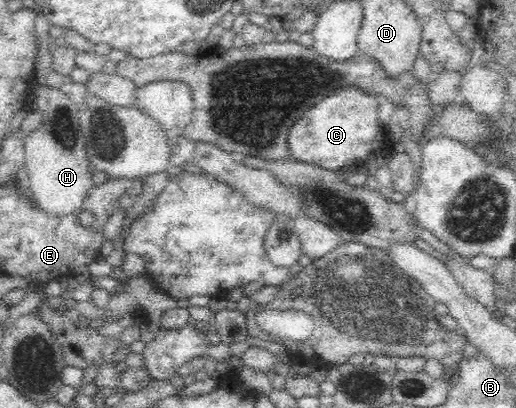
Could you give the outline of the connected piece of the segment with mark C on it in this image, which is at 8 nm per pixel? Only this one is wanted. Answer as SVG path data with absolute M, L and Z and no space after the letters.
M355 85L342 86L328 94L321 102L311 106L307 114L298 118L288 132L288 149L291 158L299 162L314 164L327 170L337 171L344 168L345 164L362 166L369 154L379 151L381 148L391 148L391 143L379 128L377 117L378 101L376 95L370 95L362 87Z

